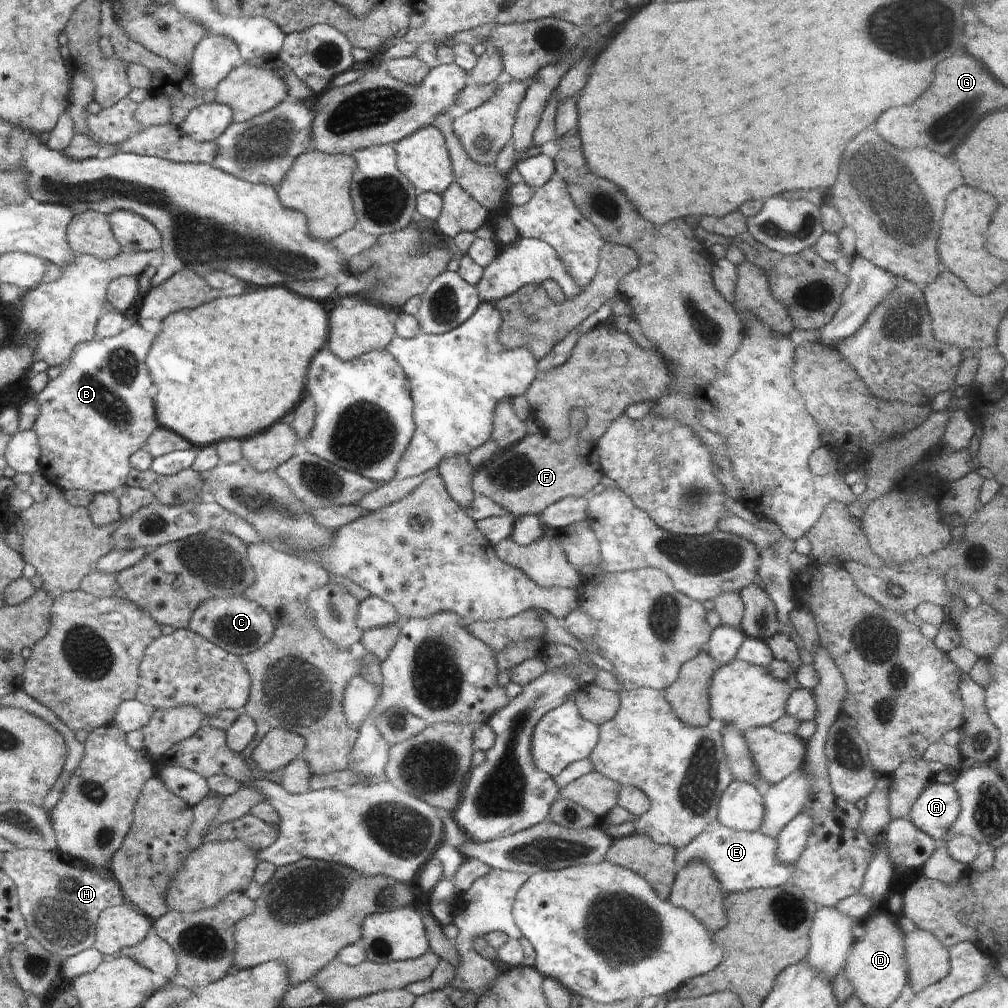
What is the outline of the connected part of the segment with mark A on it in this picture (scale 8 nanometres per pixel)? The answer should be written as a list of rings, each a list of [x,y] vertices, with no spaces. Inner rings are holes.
[[[932,782],[916,796],[909,813],[911,822],[925,834],[940,842],[958,818],[958,796],[951,785]]]

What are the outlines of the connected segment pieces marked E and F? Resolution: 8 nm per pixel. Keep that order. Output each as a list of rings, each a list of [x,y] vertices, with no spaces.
[[[713,822],[687,846],[674,850],[674,864],[684,868],[690,862],[704,862],[710,866],[714,878],[720,884],[720,890],[726,896],[756,888],[774,888],[789,882],[794,865],[776,860],[777,847],[776,836],[768,836],[760,831],[738,831]]]
[[[544,432],[526,435],[519,442],[499,450],[492,460],[473,472],[472,490],[486,496],[519,518],[538,515],[564,498],[584,498],[604,477],[595,446],[583,442],[553,442]]]

